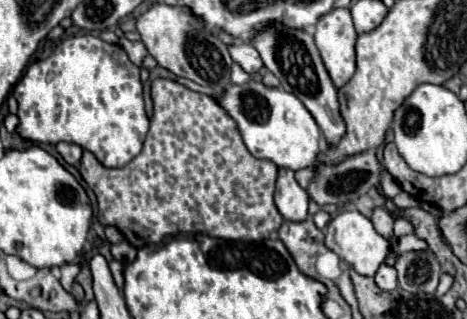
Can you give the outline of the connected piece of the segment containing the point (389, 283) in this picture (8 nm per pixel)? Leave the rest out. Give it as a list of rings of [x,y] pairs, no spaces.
[[[388,263],[380,265],[380,269],[374,275],[374,279],[376,279],[376,285],[380,289],[384,289],[384,291],[394,291],[398,287],[398,277],[396,277],[394,265],[388,265]]]

